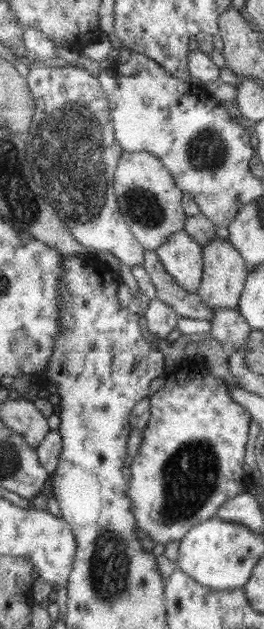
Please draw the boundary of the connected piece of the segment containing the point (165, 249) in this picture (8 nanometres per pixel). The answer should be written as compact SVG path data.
M178 231L155 251L180 286L188 292L199 292L205 268L204 246L193 235Z

